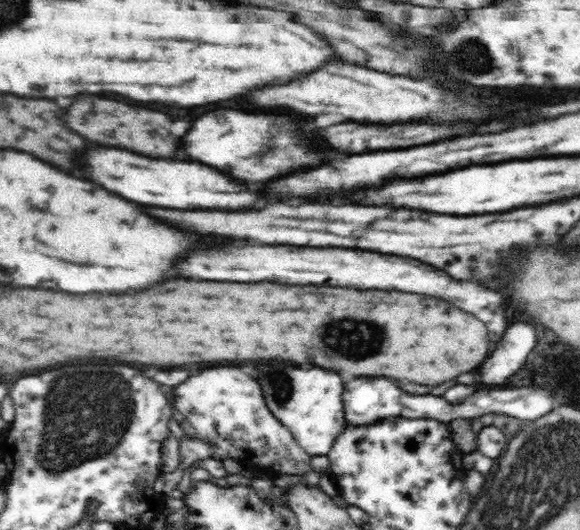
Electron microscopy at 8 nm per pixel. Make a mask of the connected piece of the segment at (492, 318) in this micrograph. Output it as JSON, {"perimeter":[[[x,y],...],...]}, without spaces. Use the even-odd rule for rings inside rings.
{"perimeter":[[[225,243],[209,251],[191,253],[177,271],[187,277],[209,279],[209,281],[237,281],[237,283],[259,283],[275,281],[285,285],[335,285],[355,289],[395,289],[405,293],[423,293],[455,303],[459,309],[477,315],[489,329],[489,341],[499,343],[507,329],[507,315],[503,299],[495,291],[489,291],[471,281],[455,281],[445,271],[439,271],[417,259],[381,255],[373,251],[349,251],[343,247],[267,247],[267,245],[239,245]]]}

